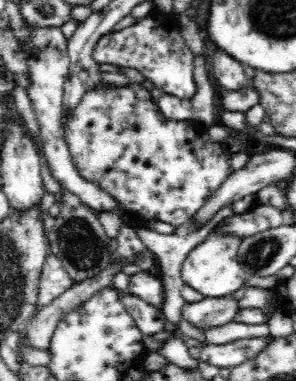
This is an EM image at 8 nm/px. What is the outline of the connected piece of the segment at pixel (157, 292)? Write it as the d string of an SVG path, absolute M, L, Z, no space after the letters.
M139 269L129 270L129 294L133 294L148 304L162 304L164 300L163 282L158 273Z

